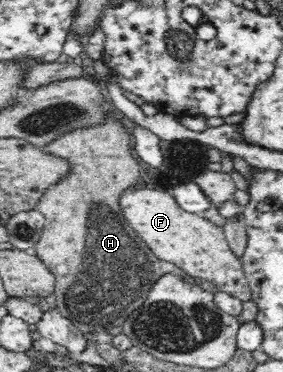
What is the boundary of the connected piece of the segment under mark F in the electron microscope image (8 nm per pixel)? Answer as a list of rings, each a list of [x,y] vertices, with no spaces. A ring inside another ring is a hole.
[[[148,188],[127,189],[119,198],[126,223],[156,258],[181,268],[183,275],[194,281],[210,281],[222,292],[239,298],[243,303],[251,300],[251,289],[243,272],[243,263],[230,250],[223,227],[215,226],[202,215],[185,212],[170,192]]]

